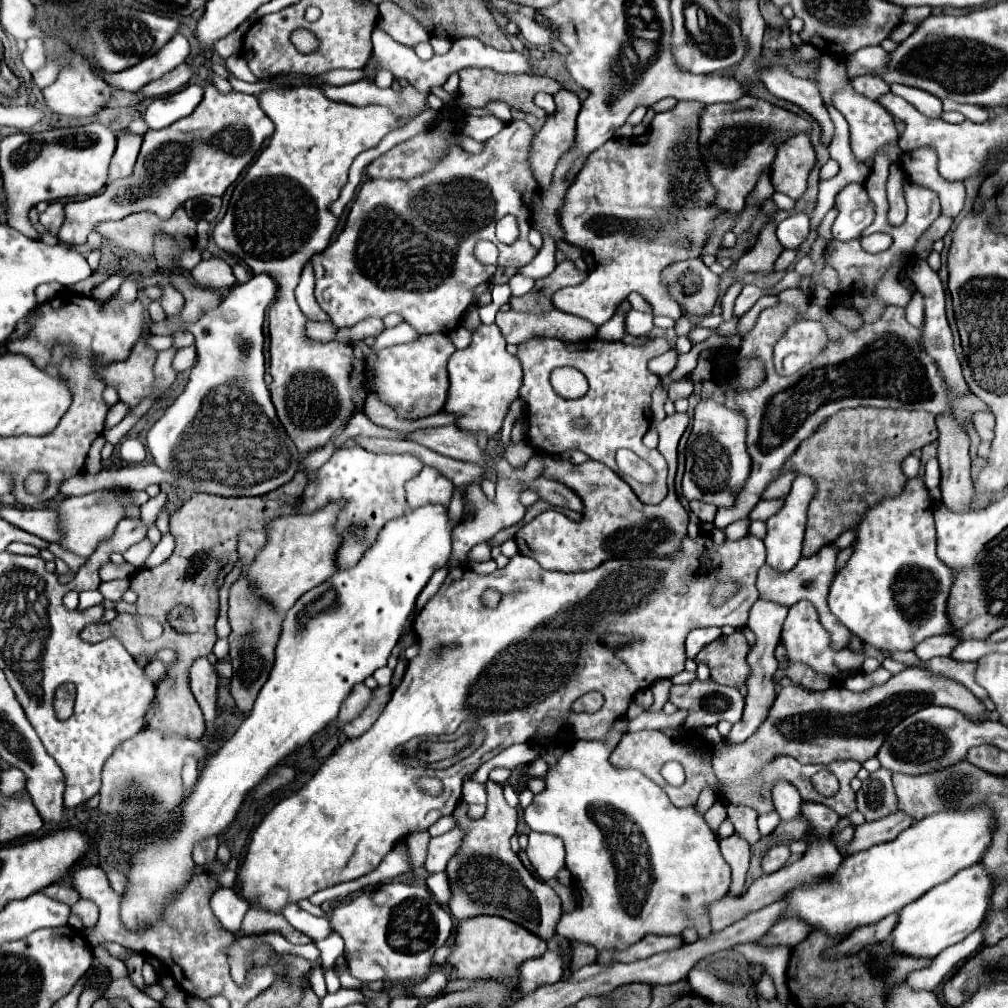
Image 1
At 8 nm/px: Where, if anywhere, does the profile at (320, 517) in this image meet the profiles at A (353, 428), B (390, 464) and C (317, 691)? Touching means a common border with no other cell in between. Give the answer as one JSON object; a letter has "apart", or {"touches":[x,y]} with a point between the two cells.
{"A":"apart","B":{"touches":[336,523]},"C":{"touches":[309,590]}}

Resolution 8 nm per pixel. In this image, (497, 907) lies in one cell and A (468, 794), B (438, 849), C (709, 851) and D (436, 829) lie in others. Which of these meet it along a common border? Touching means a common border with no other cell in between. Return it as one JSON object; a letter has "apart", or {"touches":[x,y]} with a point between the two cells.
{"A":{"touches":[486,794]},"B":{"touches":[459,846]},"C":{"touches":[558,923]},"D":{"touches":[455,820]}}

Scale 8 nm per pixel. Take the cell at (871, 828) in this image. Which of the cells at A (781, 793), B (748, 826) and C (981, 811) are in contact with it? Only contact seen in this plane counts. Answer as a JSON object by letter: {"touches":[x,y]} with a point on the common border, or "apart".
{"A":"apart","B":"apart","C":{"touches":[885,842]}}

